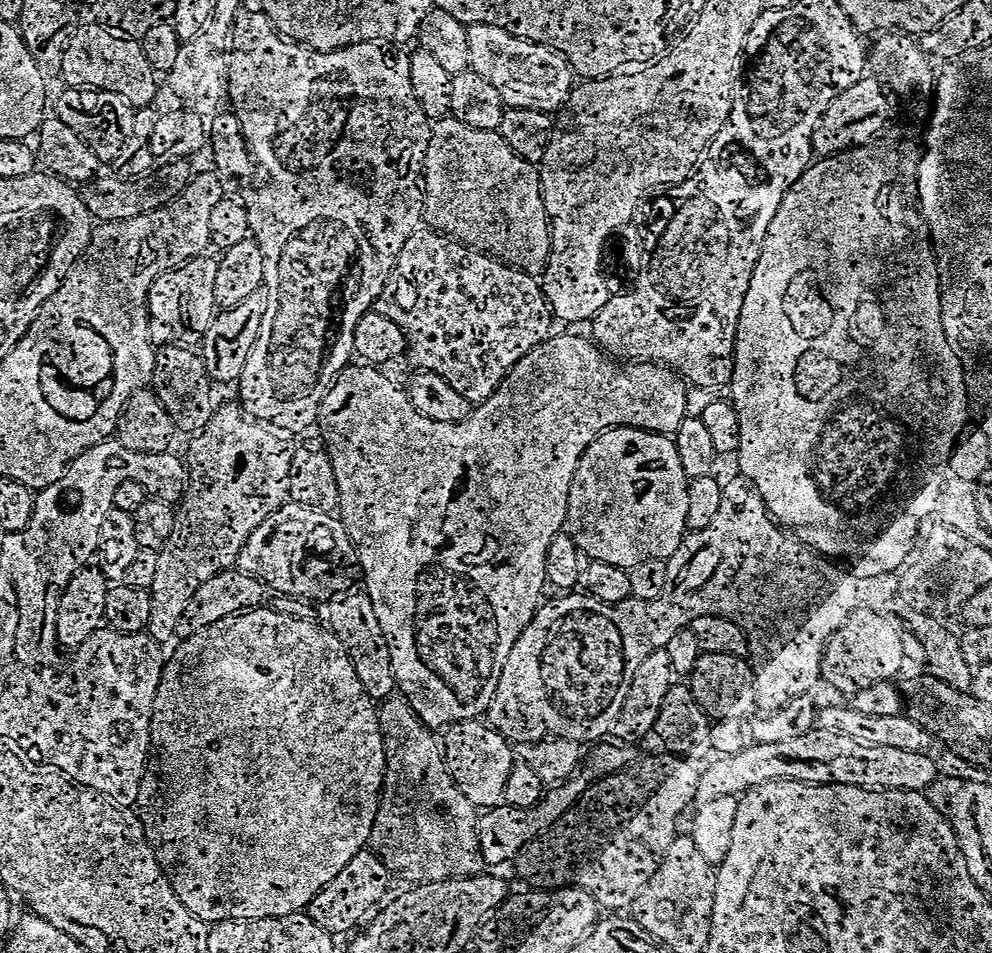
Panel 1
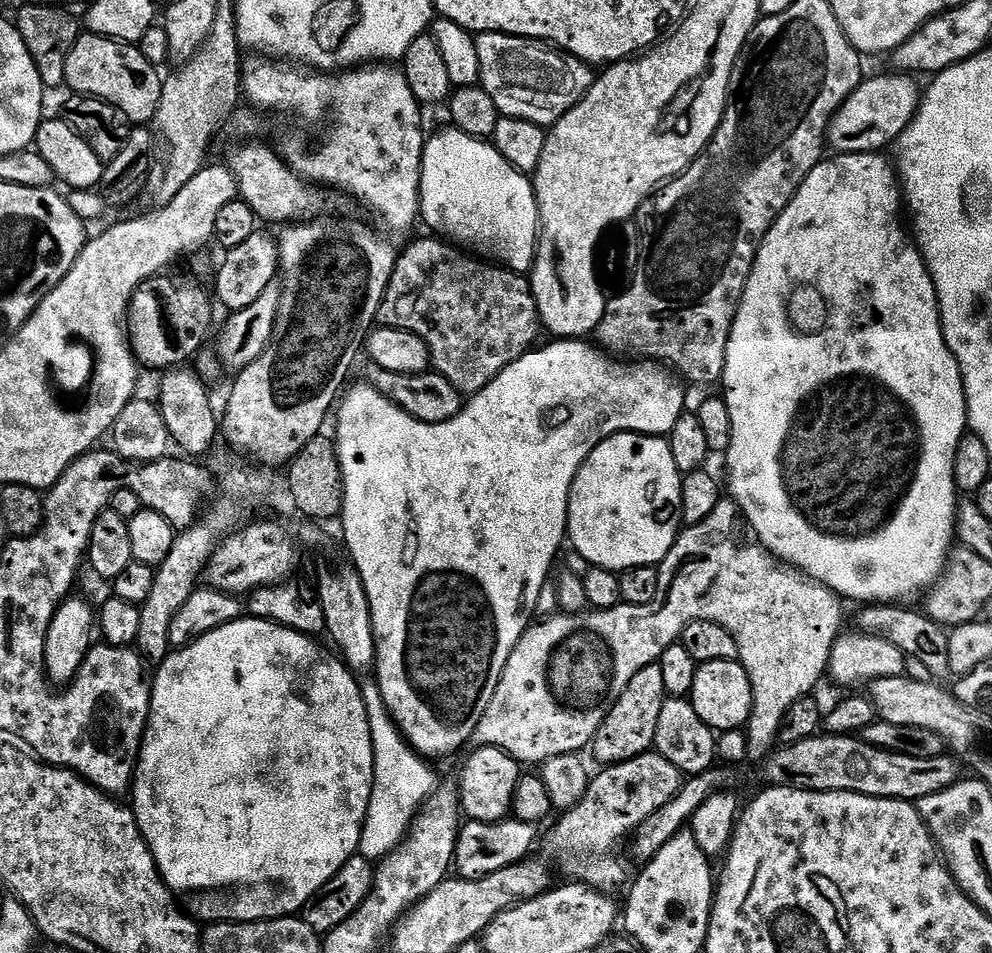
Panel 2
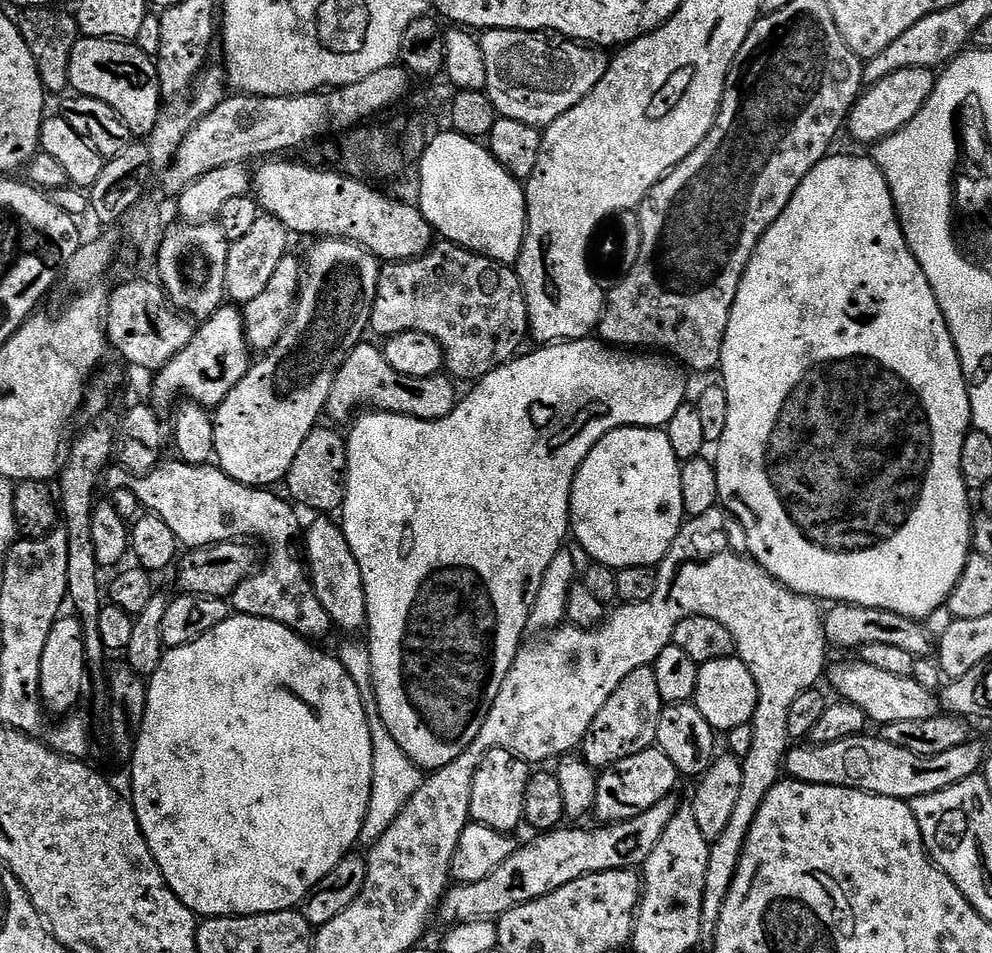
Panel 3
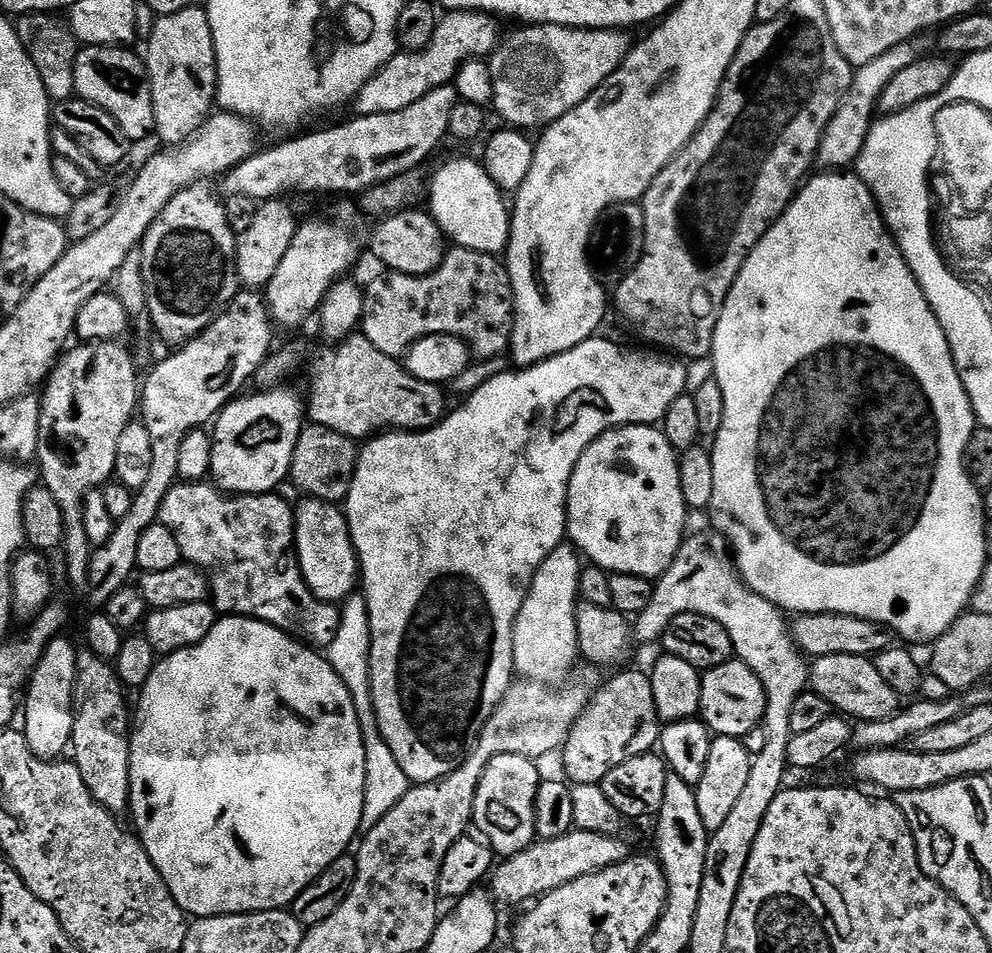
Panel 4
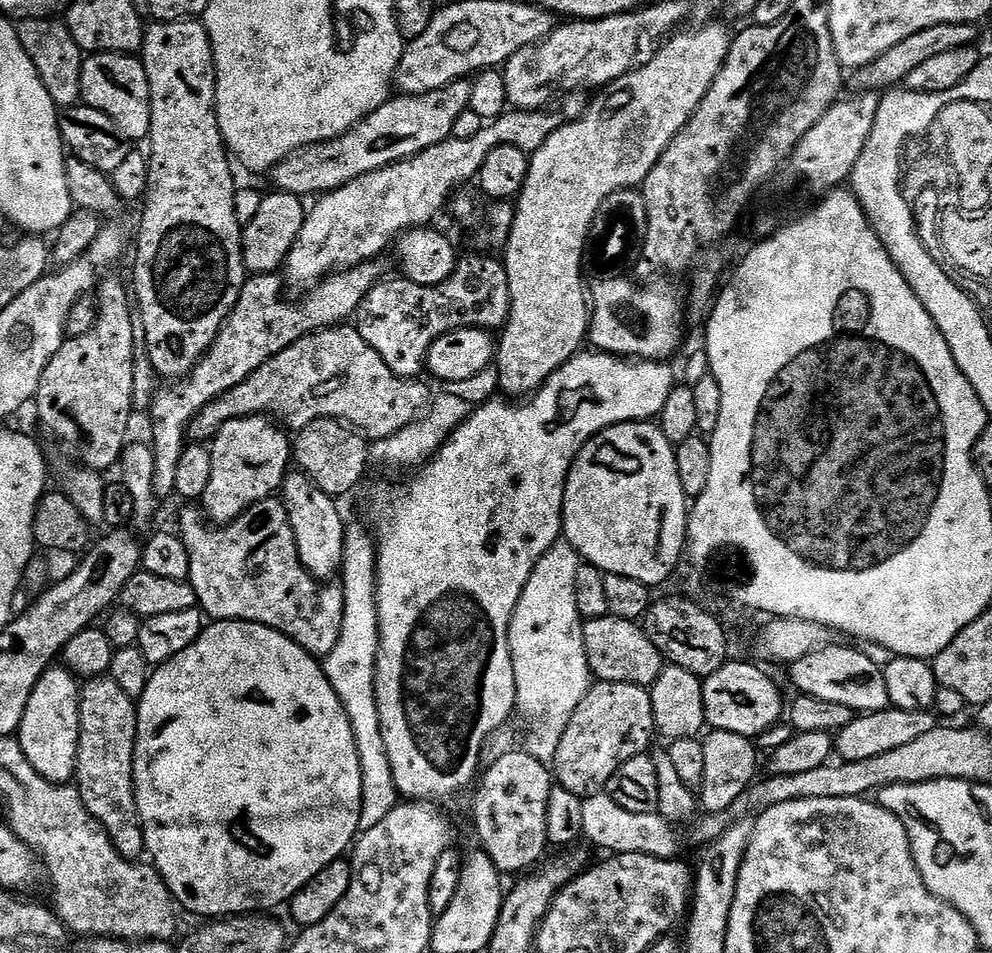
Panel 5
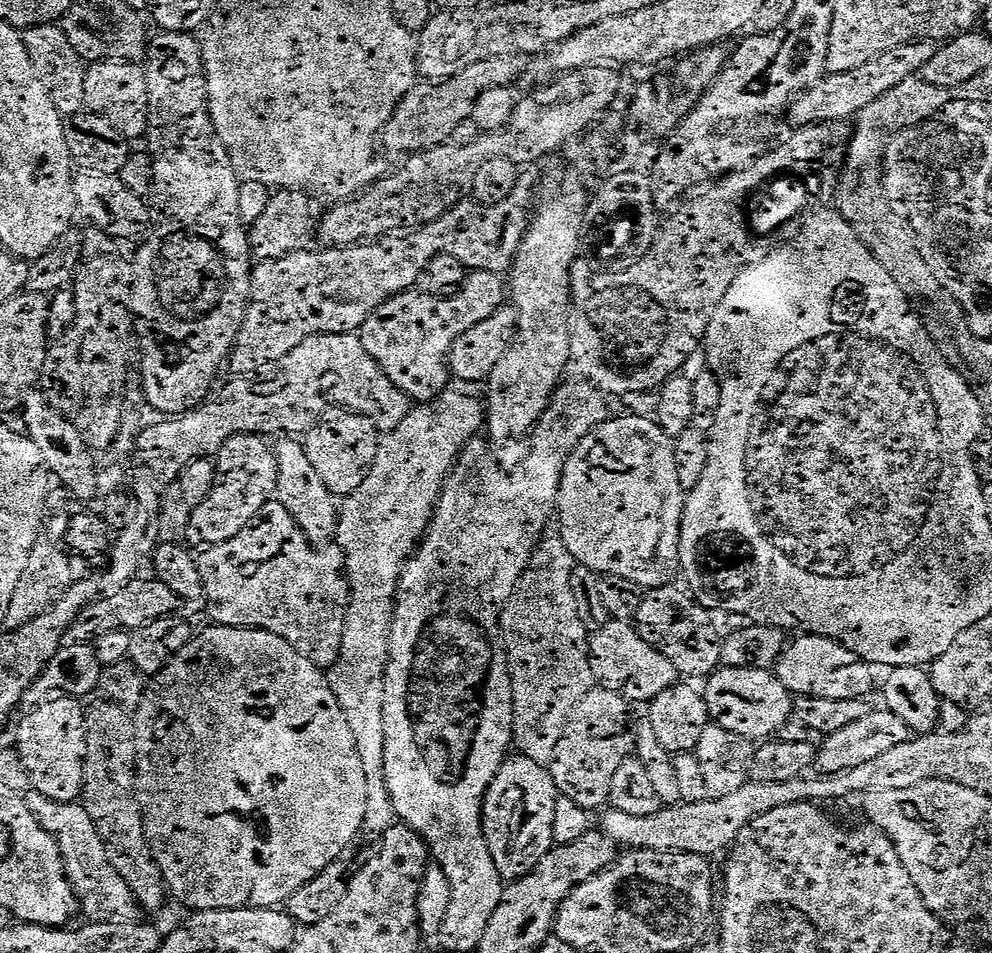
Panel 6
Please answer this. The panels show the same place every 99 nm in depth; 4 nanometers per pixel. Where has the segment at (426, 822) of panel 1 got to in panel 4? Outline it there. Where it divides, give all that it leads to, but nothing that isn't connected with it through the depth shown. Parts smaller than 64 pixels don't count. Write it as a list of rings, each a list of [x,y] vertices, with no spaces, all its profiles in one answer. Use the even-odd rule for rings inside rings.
[[[345,611],[340,618],[338,638],[332,644],[327,645],[326,655],[329,662],[334,666],[334,670],[342,678],[342,682],[346,682],[346,686],[354,698],[354,706],[358,714],[358,722],[362,730],[364,745],[366,746],[366,790],[364,791],[362,822],[360,823],[361,833],[374,830],[374,826],[378,826],[378,822],[382,822],[382,818],[386,818],[386,814],[390,814],[390,810],[394,810],[394,806],[398,806],[398,802],[402,802],[402,798],[406,795],[410,787],[408,775],[402,770],[402,766],[398,766],[398,758],[394,758],[394,750],[390,750],[390,746],[386,746],[386,742],[382,738],[380,727],[378,726],[378,718],[372,720],[372,715],[376,711],[374,710],[374,702],[372,701],[372,675],[370,674],[371,649],[372,631],[368,629],[367,619],[360,618],[360,620],[356,620],[354,613]]]

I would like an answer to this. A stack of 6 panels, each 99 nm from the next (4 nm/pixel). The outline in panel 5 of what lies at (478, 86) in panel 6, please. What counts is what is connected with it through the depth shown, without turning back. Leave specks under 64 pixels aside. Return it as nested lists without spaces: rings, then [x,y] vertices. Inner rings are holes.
[[[462,79],[421,96],[393,95],[381,108],[374,110],[374,114],[358,122],[346,134],[325,144],[311,144],[293,156],[287,156],[272,169],[270,179],[279,191],[309,198],[333,192],[346,186],[346,182],[354,182],[354,178],[362,178],[362,174],[370,174],[410,158],[451,137],[458,114],[469,111],[471,89],[471,83]]]

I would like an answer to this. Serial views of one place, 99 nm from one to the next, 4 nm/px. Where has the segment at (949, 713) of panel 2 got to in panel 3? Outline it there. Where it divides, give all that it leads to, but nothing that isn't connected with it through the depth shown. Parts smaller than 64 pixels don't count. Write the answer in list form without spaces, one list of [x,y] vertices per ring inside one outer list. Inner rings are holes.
[[[863,662],[855,663],[849,668],[844,664],[831,665],[830,676],[832,672],[832,684],[837,692],[835,695],[863,709],[873,725],[914,722],[922,718],[934,718],[938,714],[937,697],[928,692],[926,686],[918,686],[918,682],[912,676],[886,674],[886,670],[878,670],[878,666],[870,666]]]

